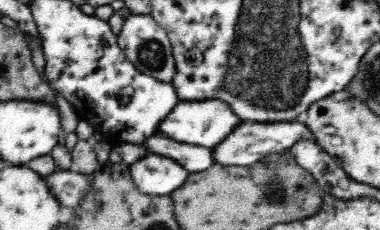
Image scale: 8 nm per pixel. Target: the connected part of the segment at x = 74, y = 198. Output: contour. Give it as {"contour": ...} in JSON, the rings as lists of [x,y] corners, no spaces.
{"contour":[[[56,170],[45,179],[58,202],[70,211],[75,209],[90,193],[93,175],[72,170]]]}

